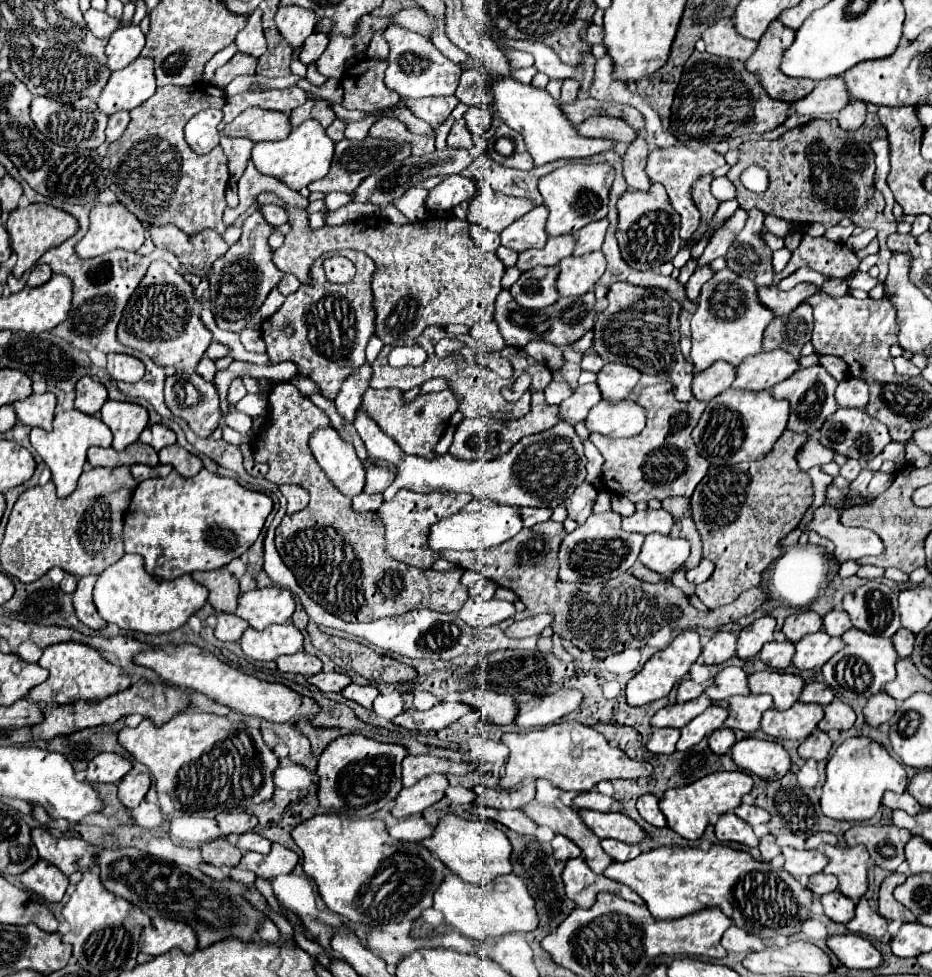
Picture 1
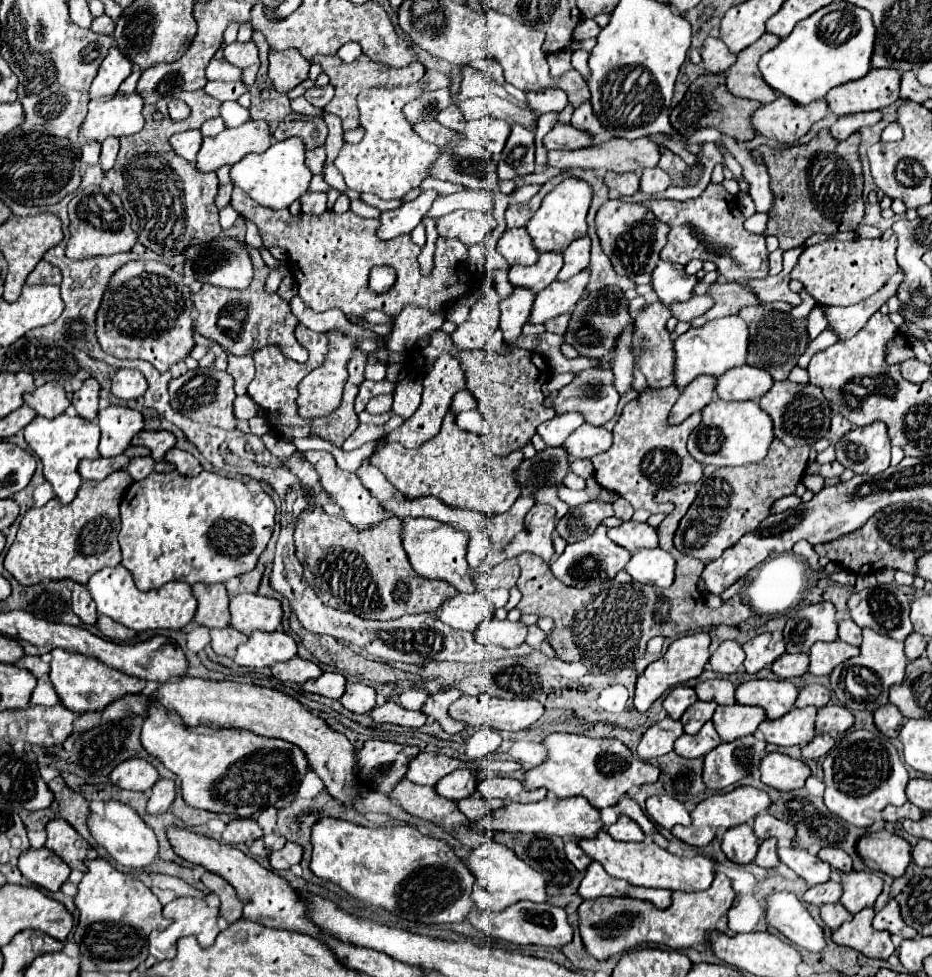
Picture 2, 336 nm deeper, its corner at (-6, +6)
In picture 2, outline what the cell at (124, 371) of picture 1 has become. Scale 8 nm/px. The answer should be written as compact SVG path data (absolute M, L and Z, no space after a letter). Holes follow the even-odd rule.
M120 369L112 377L112 393L118 399L124 399L124 401L140 399L146 393L146 389L148 389L146 379L136 369Z

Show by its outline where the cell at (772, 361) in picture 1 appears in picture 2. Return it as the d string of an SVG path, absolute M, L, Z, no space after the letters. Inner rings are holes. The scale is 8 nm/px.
M742 365L726 371L716 381L716 395L722 401L756 401L774 385L772 377L758 367Z

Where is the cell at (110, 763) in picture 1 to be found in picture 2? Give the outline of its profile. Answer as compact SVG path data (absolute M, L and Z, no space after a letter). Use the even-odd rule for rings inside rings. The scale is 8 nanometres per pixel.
M130 759L110 773L110 781L122 789L148 791L158 781L158 771L144 759Z

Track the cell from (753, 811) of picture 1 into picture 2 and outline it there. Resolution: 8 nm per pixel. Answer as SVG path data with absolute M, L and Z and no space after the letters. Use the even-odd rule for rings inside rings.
M760 813L754 819L754 833L758 839L768 839L768 837L786 837L786 839L794 839L794 827L786 825L784 821L768 815L768 813Z

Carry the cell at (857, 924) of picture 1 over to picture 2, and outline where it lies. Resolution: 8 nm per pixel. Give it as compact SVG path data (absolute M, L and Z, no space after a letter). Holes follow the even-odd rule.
M864 909L862 913L854 915L852 921L844 923L838 931L832 933L832 941L836 945L858 949L866 957L888 959L894 953L890 933L876 931L872 927L872 917L874 909Z

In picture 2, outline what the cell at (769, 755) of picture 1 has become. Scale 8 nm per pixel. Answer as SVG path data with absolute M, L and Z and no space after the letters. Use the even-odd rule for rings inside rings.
M768 753L760 765L760 779L768 787L778 791L794 791L804 787L804 781L810 777L810 769L788 755Z

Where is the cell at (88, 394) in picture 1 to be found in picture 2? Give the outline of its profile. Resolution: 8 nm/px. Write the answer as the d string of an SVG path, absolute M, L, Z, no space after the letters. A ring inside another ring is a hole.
M90 377L72 395L72 405L76 407L78 415L86 421L92 421L98 415L98 391L100 391L98 381Z

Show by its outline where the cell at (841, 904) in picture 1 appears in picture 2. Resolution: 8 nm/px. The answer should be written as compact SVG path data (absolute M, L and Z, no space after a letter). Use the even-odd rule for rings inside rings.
M834 903L834 905L822 905L822 907L820 907L820 919L822 919L832 931L836 931L842 923L850 921L852 915L844 909L842 903Z

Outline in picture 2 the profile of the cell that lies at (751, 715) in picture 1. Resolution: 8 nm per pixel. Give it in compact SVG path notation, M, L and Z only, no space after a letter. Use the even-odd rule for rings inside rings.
M730 705L730 707L718 707L712 717L712 723L722 741L734 741L738 737L752 735L764 719L766 719L764 709Z

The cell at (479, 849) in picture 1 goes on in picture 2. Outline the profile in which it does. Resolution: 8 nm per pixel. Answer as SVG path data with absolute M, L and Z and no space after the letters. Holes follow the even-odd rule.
M488 841L488 843L480 845L478 849L472 851L472 855L464 863L476 875L472 899L478 903L480 911L500 913L500 911L504 911L506 907L510 907L510 905L514 905L518 901L530 900L534 901L534 903L548 901L546 879L542 877L542 873L528 867L522 859L518 859L508 847L504 847L500 843Z

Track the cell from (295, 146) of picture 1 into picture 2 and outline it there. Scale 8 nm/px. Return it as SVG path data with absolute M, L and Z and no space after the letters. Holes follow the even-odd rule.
M290 137L286 141L276 141L264 153L254 153L244 157L230 169L232 185L242 189L252 201L268 209L288 209L296 199L300 199L312 179L310 169L304 163L304 145L298 137Z

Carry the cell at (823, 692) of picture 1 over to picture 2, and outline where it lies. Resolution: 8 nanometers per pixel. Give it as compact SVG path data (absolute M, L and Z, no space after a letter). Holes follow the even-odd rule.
M806 685L804 689L800 689L798 699L796 699L796 707L824 707L830 701L830 691L824 685Z

